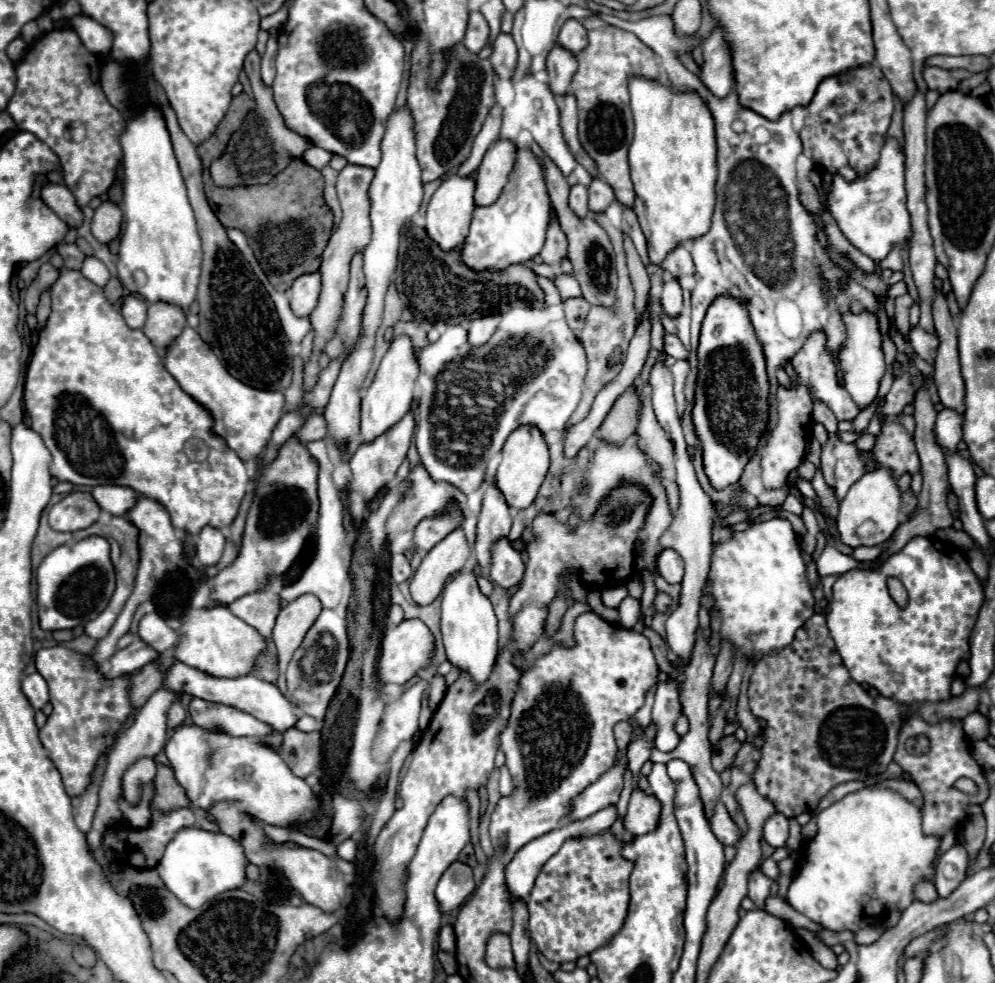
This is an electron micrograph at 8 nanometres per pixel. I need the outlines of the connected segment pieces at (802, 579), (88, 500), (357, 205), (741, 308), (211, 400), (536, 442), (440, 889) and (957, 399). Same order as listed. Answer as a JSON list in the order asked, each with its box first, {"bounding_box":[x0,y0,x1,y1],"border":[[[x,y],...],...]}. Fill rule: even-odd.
[{"bounding_box":[708,517,814,659],"border":[[[774,517],[762,523],[754,523],[750,525],[750,529],[734,533],[730,541],[714,545],[708,593],[714,595],[714,607],[722,613],[720,635],[732,637],[732,641],[736,641],[736,651],[742,651],[746,657],[754,655],[756,659],[760,659],[766,653],[790,645],[796,629],[814,615],[814,597],[806,579],[806,565],[800,555],[798,539],[792,531],[790,521]]]},{"bounding_box":[48,493,100,531],"border":[[[70,493],[56,505],[52,505],[48,521],[56,531],[78,531],[96,523],[100,507],[90,493]]]},{"bounding_box":[304,165,374,393],"border":[[[346,165],[340,175],[338,175],[338,183],[336,183],[336,191],[338,191],[338,199],[344,211],[344,217],[338,225],[338,229],[332,233],[324,255],[322,255],[322,265],[320,265],[320,275],[322,275],[322,291],[320,291],[320,299],[316,309],[310,313],[310,323],[312,323],[312,331],[314,331],[314,347],[312,347],[312,355],[310,359],[304,363],[304,393],[310,393],[318,381],[318,373],[320,373],[320,357],[324,353],[326,343],[336,335],[338,329],[338,321],[342,317],[342,309],[344,309],[344,295],[348,289],[348,269],[350,269],[350,259],[356,251],[362,251],[368,241],[370,241],[370,217],[368,217],[368,185],[374,177],[372,169],[364,169],[360,165]]]},{"bounding_box":[692,295,770,491],"border":[[[718,295],[706,311],[698,343],[698,381],[692,423],[702,443],[704,473],[716,491],[740,481],[770,423],[770,383],[764,347],[752,327],[746,301]]]},{"bounding_box":[164,327,284,461],"border":[[[186,327],[182,335],[172,343],[164,357],[164,367],[178,381],[178,385],[210,413],[214,421],[214,433],[220,435],[242,461],[260,459],[274,427],[284,415],[284,395],[280,391],[252,389],[234,379],[212,353],[212,349],[200,341],[200,335],[192,327]]]},{"bounding_box":[496,425,550,509],"border":[[[522,425],[520,429],[516,429],[516,433],[512,433],[512,437],[508,437],[508,441],[504,443],[502,463],[496,473],[496,487],[502,491],[506,503],[514,509],[530,507],[546,477],[548,465],[550,457],[542,433],[538,429],[532,429],[530,425]]]},{"bounding_box":[436,861,474,913],"border":[[[454,861],[442,875],[436,887],[436,899],[442,913],[452,913],[454,909],[462,907],[468,897],[474,893],[474,873],[468,865]]]},{"bounding_box":[934,291,964,413],"border":[[[938,291],[934,299],[934,329],[940,341],[934,361],[934,383],[944,407],[964,413],[964,379],[960,375],[958,333],[948,313],[944,295]]]}]

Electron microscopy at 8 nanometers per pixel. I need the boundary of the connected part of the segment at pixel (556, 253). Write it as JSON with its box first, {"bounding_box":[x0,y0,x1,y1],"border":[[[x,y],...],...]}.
{"bounding_box":[540,219,568,265],"border":[[[558,219],[548,227],[548,237],[544,243],[544,249],[540,251],[540,257],[548,265],[560,265],[568,257],[568,241],[558,225]]]}

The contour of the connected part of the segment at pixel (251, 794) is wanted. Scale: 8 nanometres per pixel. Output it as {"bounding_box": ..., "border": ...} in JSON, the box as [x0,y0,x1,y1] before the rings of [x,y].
{"bounding_box":[164,725,318,827],"border":[[[180,725],[174,729],[164,751],[176,781],[190,799],[190,809],[210,811],[222,801],[234,801],[242,807],[242,813],[280,827],[304,821],[304,817],[312,817],[318,809],[318,799],[306,781],[288,769],[276,749],[252,737],[232,737],[198,725]]]}

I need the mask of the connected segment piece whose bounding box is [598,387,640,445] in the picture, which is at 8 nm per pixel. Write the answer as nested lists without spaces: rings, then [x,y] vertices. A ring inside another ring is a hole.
[[[630,387],[614,405],[612,423],[602,423],[598,439],[610,445],[622,445],[636,431],[636,413],[640,403],[636,401],[636,389]]]

